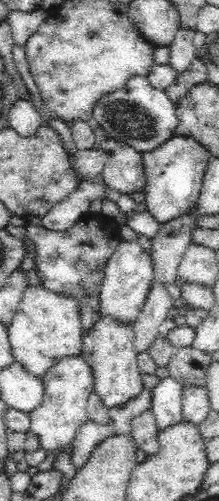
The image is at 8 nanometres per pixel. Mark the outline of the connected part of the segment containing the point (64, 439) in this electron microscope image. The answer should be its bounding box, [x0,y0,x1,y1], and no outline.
[29,356,93,454]

